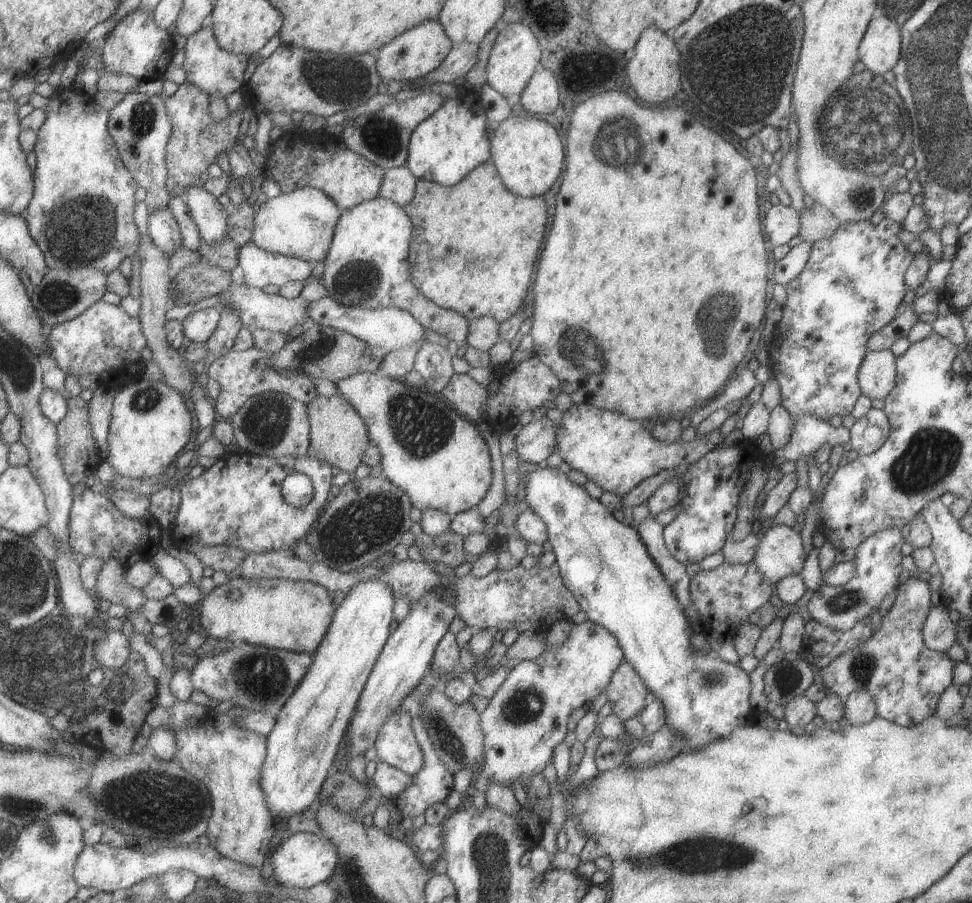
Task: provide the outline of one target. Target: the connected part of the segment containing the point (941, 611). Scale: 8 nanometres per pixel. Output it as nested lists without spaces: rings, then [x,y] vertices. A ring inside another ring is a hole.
[[[943,604],[929,609],[922,624],[923,644],[929,650],[945,652],[956,642],[956,624],[951,622],[948,612]]]

